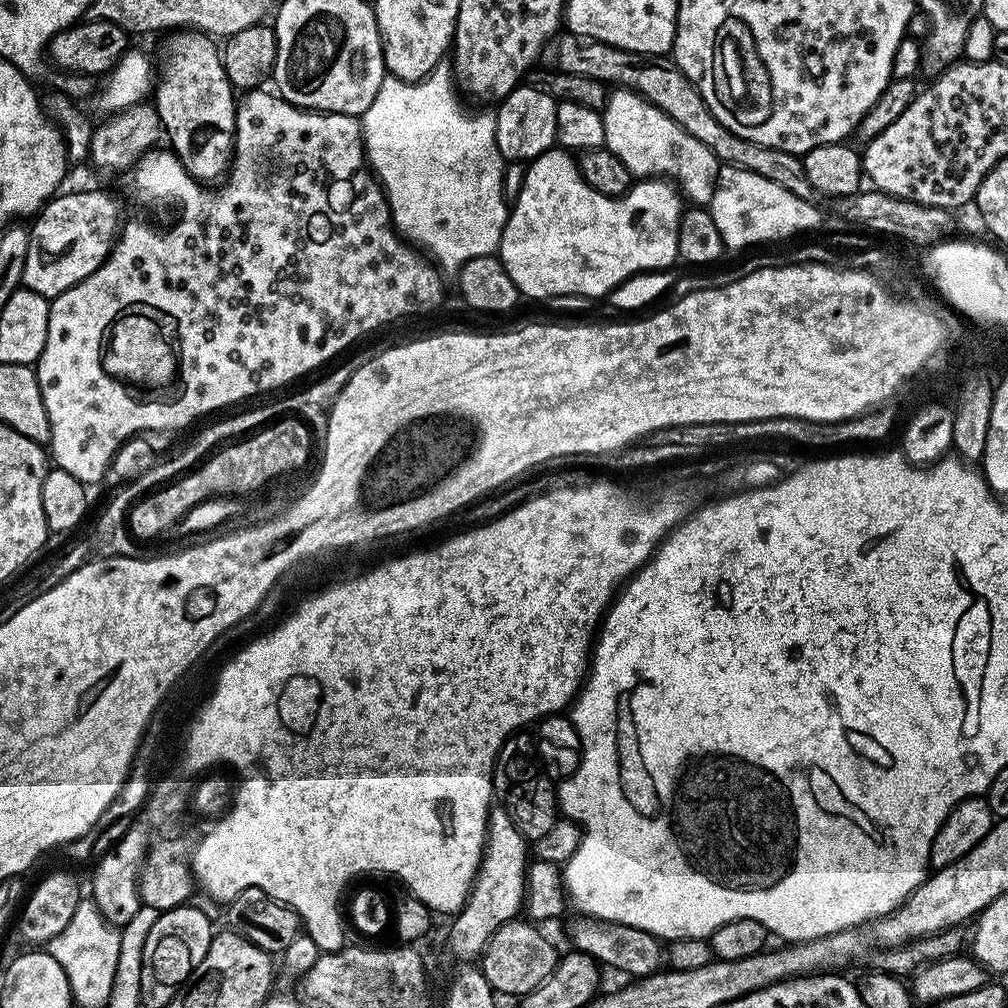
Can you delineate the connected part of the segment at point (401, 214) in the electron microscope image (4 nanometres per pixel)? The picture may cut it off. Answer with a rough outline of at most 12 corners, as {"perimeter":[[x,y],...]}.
{"perimeter":[[449,65],[385,78],[362,117],[397,233],[439,267],[508,221],[496,121]]}

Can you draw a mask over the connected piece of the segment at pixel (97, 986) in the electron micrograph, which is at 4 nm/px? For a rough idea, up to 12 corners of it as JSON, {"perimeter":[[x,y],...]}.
{"perimeter":[[81,899],[46,950],[73,997],[114,990],[120,928]]}

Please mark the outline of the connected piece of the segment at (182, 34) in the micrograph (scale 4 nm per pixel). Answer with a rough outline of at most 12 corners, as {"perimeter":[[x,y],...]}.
{"perimeter":[[163,37],[154,105],[195,180],[234,155],[237,101],[222,48]]}

